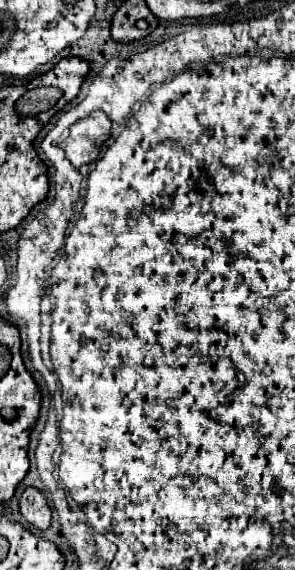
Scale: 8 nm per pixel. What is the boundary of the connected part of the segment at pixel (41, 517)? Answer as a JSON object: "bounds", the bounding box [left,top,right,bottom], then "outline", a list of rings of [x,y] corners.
{"bounds":[19,487,51,531],"outline":[[[27,487],[19,499],[19,511],[21,515],[39,531],[47,531],[51,525],[51,509],[47,505],[47,499],[39,489]]]}

